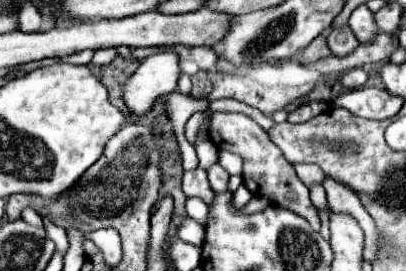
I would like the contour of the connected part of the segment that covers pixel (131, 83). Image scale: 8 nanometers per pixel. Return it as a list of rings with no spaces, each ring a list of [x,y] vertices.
[[[157,53],[141,61],[139,69],[123,83],[123,101],[129,115],[147,115],[155,101],[177,89],[179,57],[175,53]]]

